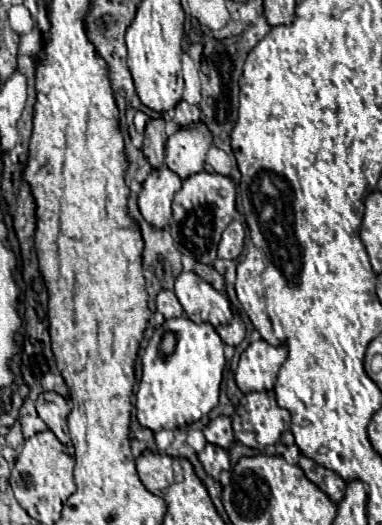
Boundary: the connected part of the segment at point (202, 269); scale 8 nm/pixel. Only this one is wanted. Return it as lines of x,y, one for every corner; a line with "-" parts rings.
197,262
197,264
195,264
195,272
197,272
203,280
207,280
209,284
213,284
213,288
217,288
219,292
225,290
225,278
223,278
223,274
219,274
213,266

